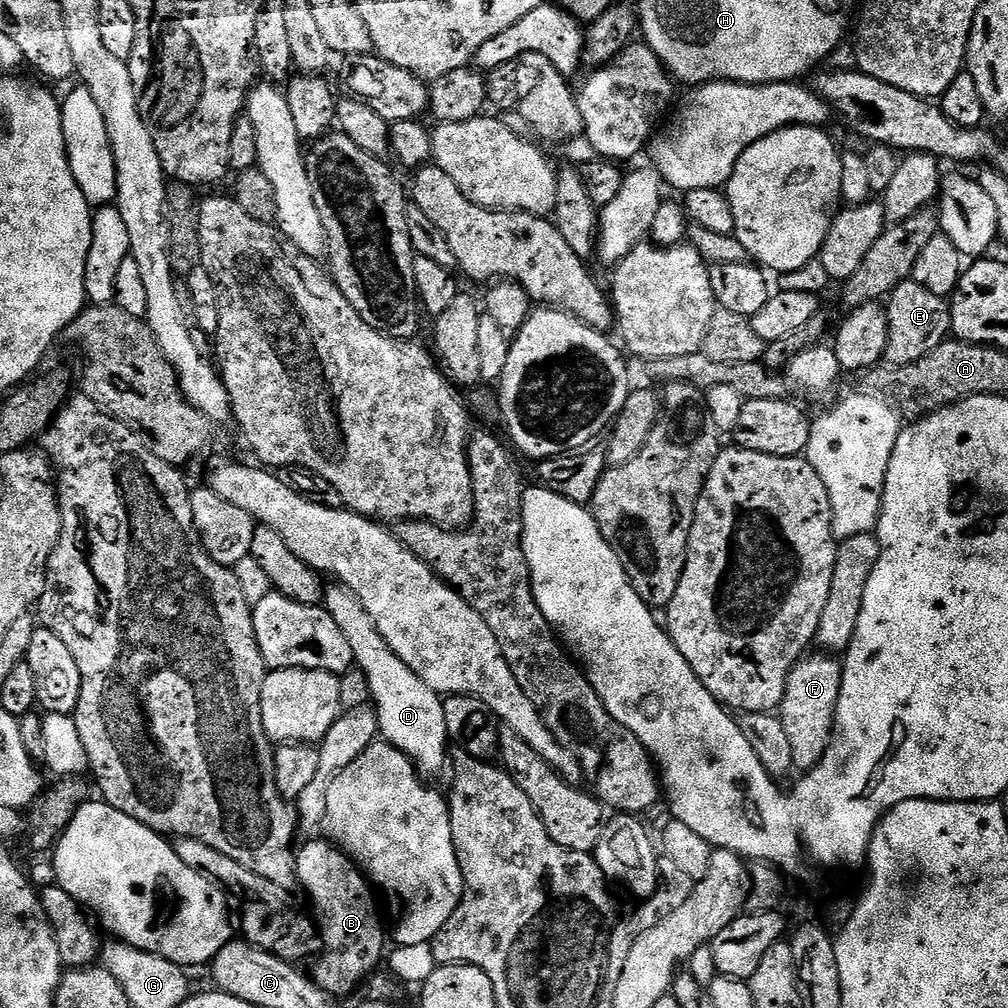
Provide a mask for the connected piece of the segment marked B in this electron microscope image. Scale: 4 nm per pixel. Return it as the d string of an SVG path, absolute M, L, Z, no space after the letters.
M324 838L312 840L301 848L299 845L294 876L308 891L317 914L321 916L320 928L324 931L324 953L310 969L310 975L333 996L347 998L364 979L365 983L379 969L376 967L386 956L384 924L372 897L373 885L347 854Z

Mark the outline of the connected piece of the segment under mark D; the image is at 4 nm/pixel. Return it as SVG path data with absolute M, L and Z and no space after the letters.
M343 586L327 589L326 607L329 613L346 634L355 663L363 669L370 682L371 701L374 703L376 717L380 722L379 735L389 744L401 748L415 763L417 769L440 768L449 763L448 744L450 737L446 726L444 701L441 693L430 690L394 650L378 634L370 614L362 606L362 602L351 590Z

